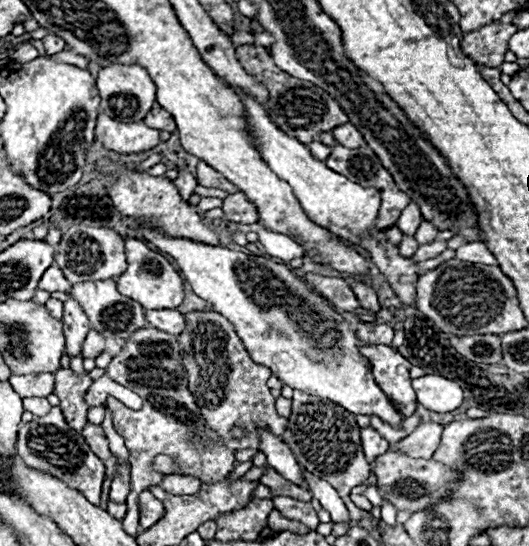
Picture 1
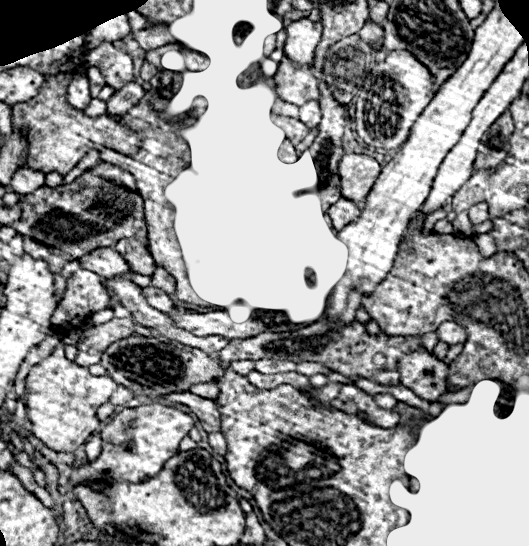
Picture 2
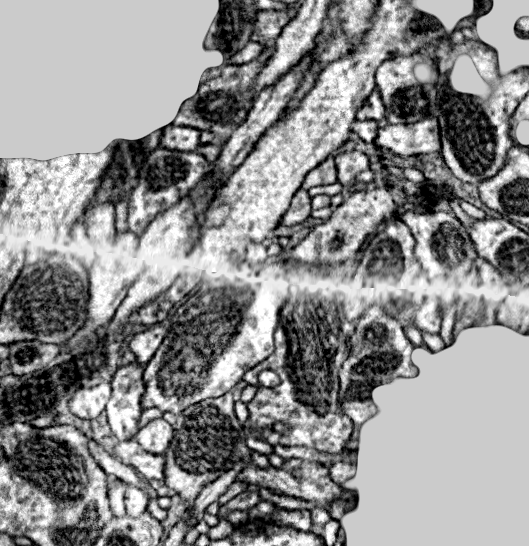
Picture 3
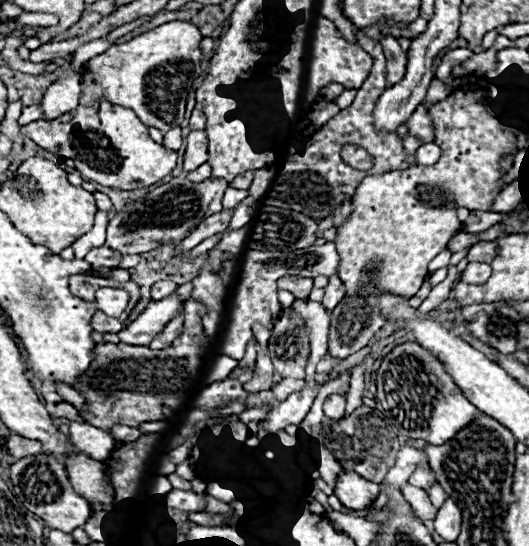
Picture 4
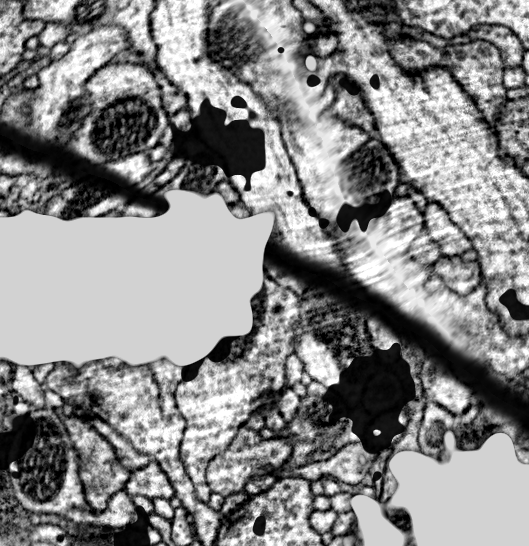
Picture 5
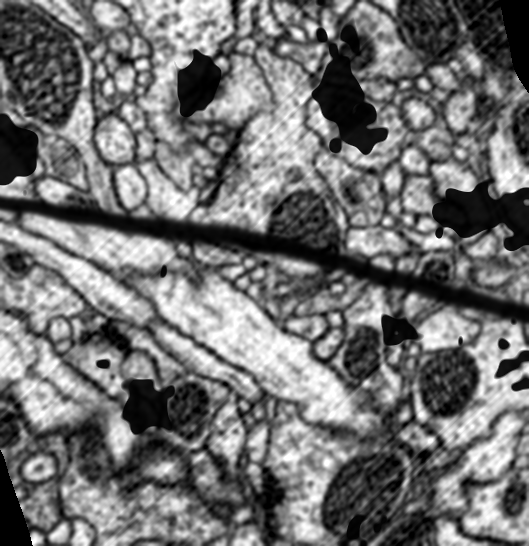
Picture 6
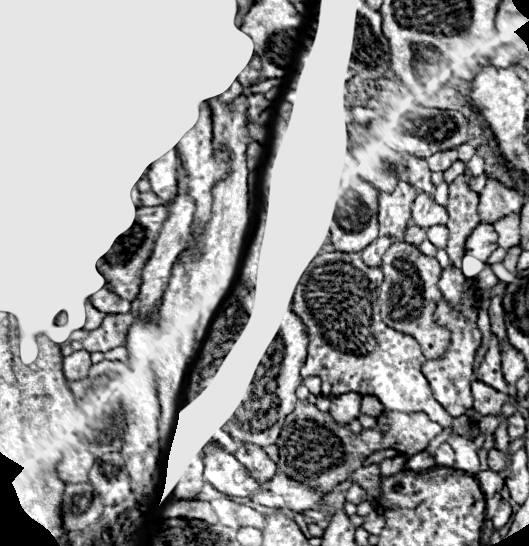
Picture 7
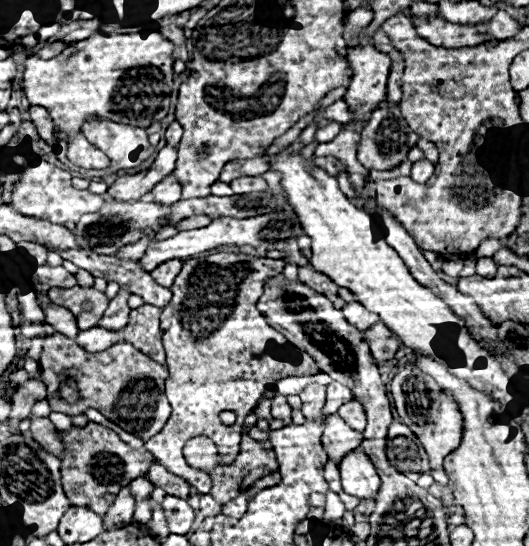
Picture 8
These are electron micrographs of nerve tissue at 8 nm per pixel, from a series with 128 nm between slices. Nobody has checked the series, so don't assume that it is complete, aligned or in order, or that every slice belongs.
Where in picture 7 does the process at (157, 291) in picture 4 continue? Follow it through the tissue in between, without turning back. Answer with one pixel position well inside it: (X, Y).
(350, 208)

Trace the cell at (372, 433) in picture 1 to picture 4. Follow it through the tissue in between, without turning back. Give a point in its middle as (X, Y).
(335, 405)

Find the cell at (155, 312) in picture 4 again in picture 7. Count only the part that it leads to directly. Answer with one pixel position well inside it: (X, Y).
(481, 244)

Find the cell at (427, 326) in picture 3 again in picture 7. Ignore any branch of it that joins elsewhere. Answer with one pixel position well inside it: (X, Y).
(424, 212)

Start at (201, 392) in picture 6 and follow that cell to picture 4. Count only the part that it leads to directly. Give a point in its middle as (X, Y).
(396, 106)

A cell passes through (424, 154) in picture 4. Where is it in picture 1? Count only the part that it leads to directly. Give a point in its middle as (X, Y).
(409, 246)

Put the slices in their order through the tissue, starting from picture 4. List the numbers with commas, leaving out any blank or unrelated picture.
4, 2, 8, 6, 5, 7, 3, 1

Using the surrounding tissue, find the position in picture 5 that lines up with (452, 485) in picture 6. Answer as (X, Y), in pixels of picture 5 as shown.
(155, 18)

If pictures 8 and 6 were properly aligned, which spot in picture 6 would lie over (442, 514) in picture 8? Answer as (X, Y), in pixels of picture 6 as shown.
(19, 113)

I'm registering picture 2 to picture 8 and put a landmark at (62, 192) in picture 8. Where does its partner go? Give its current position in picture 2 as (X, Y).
(91, 406)

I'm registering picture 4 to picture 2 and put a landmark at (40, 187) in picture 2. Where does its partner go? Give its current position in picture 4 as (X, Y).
(97, 425)

